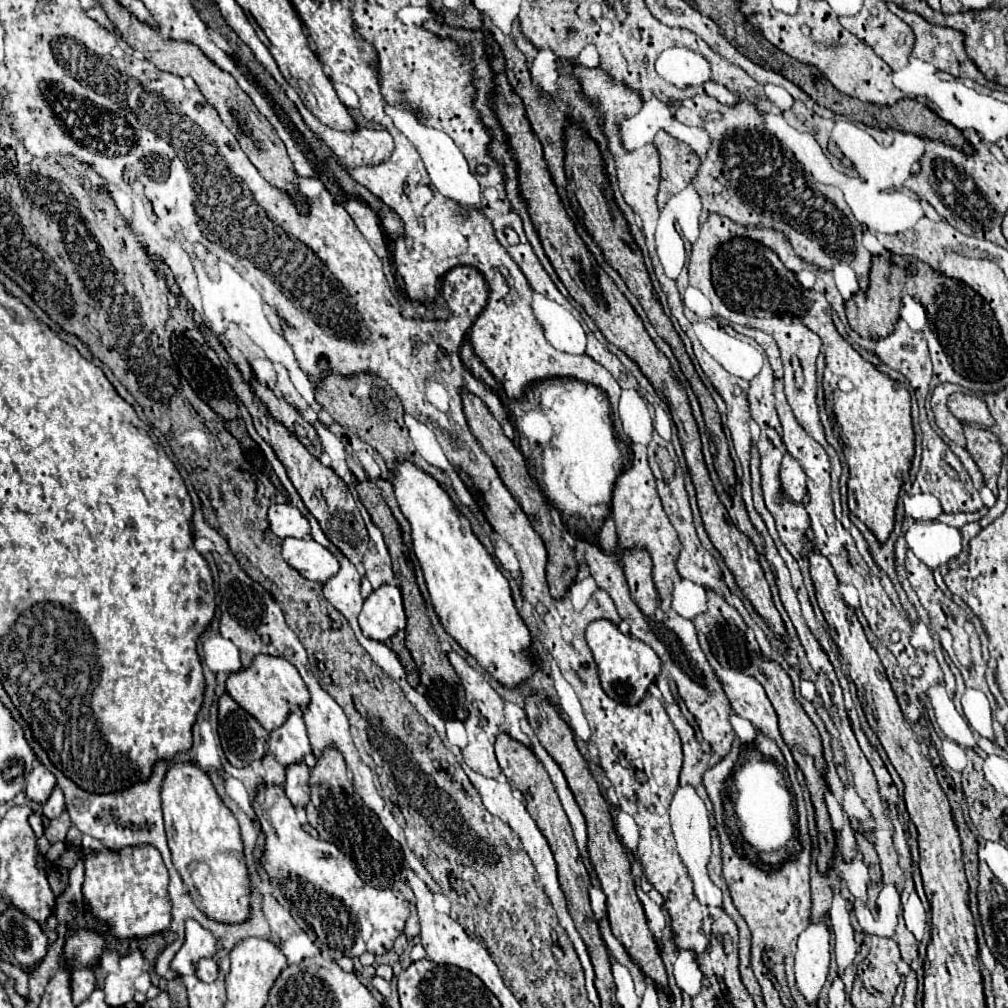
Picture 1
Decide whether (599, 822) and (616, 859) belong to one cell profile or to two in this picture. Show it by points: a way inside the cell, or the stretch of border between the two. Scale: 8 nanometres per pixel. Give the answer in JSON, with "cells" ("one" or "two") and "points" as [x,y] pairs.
{"cells":"one","points":[[611,849]]}

